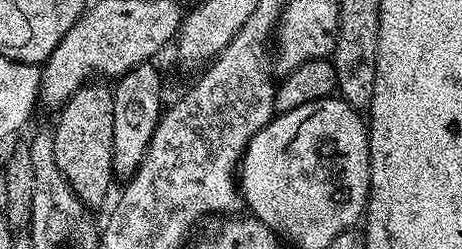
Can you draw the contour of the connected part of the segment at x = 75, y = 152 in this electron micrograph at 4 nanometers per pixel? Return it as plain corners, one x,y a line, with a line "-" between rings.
86,83
81,86
75,95
71,95
61,106
56,114
57,126
51,129
53,134
53,146
55,147
55,163
59,163
59,171
71,183
75,195
88,205
90,210
97,211
97,208
105,201
109,188
115,184
113,175
113,140
115,139
115,103
113,102
113,91
105,83

